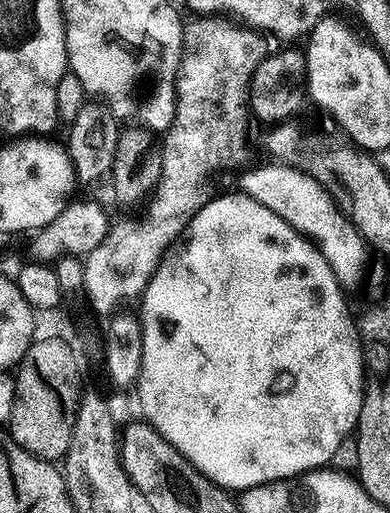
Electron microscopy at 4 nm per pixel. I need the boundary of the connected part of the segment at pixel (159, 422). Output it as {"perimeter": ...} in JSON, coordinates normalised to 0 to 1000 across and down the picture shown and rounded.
{"perimeter":[[[615,376],[562,380],[554,388],[533,386],[513,409],[487,423],[467,474],[469,483],[462,489],[438,485],[426,491],[362,577],[362,591],[367,591],[367,614],[362,612],[362,628],[367,632],[367,694],[362,696],[362,727],[356,729],[351,764],[356,762],[356,786],[367,791],[364,815],[385,825],[403,844],[413,844],[413,852],[423,852],[423,860],[433,860],[433,867],[451,871],[523,930],[541,934],[559,949],[569,949],[595,961],[621,961],[638,955],[641,949],[664,949],[674,942],[708,942],[715,934],[751,934],[785,926],[790,918],[836,912],[856,897],[864,875],[874,875],[879,862],[895,854],[921,828],[921,807],[931,788],[931,750],[936,745],[931,680],[921,665],[915,622],[908,612],[900,616],[900,606],[890,600],[890,583],[879,577],[887,575],[882,561],[869,558],[867,544],[856,536],[854,524],[846,522],[844,509],[826,499],[826,493],[818,491],[797,466],[772,452],[756,450],[731,429],[708,415],[700,415],[697,409],[679,405],[667,394],[649,392],[646,384]]]}

